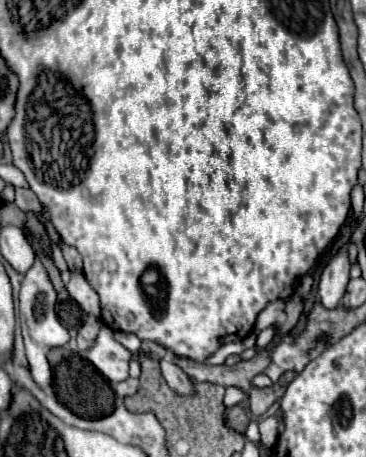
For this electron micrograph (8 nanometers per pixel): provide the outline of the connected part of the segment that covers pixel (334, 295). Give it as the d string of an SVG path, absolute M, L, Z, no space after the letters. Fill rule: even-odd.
M340 249L322 271L318 283L318 299L326 309L336 309L340 305L346 285L350 281L348 273L350 273L348 253L346 249Z

